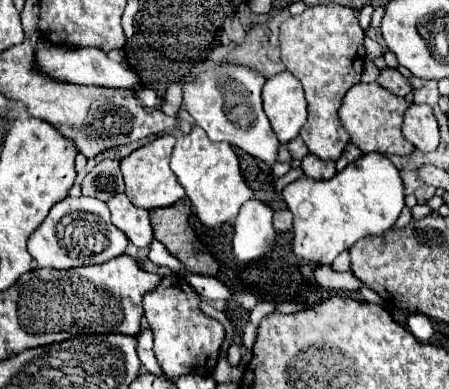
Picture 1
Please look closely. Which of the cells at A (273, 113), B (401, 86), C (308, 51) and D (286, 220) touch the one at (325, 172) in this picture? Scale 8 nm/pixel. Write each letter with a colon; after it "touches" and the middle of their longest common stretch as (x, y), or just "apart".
A: apart
B: apart
C: touches (320, 158)
D: apart

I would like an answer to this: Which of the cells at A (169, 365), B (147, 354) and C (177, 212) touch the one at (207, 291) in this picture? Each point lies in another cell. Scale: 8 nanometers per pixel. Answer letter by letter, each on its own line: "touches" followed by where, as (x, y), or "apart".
A: touches (191, 286)
B: apart
C: touches (199, 274)

